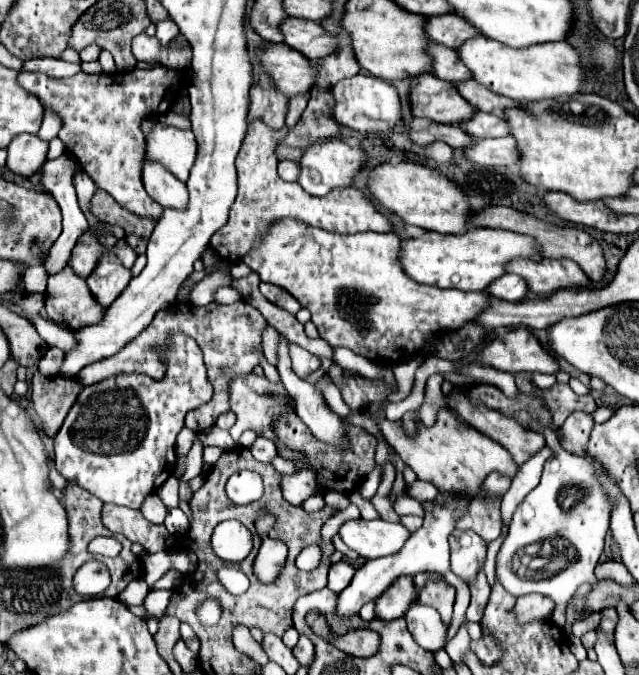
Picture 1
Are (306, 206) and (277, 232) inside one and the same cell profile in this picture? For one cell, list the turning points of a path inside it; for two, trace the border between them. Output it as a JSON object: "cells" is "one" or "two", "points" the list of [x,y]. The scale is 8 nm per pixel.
{"cells":"two","points":[[259,237],[261,232],[265,232],[270,223],[276,222],[278,219],[294,218],[314,226]]}

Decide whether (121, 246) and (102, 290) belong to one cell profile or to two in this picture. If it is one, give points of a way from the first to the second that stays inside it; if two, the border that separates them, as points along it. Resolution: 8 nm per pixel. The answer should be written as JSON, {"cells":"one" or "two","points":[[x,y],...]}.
{"cells":"two","points":[[110,249],[110,251],[113,252],[113,254],[115,254],[115,256],[120,260],[121,266],[126,267],[126,269],[130,269]]}

